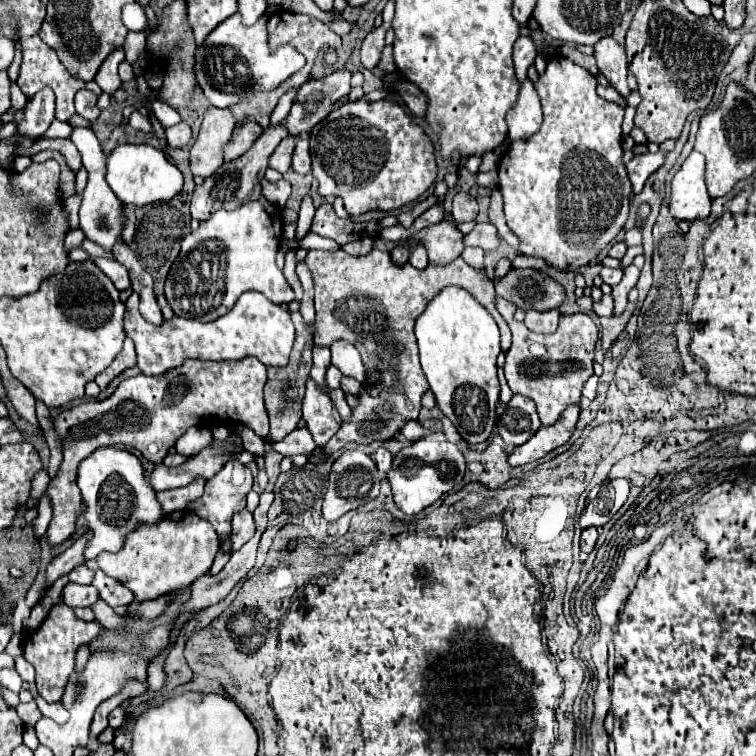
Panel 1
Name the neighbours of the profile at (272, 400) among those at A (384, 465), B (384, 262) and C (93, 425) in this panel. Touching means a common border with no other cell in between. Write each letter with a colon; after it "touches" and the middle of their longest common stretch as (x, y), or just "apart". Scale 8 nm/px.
A: apart
B: touches (314, 334)
C: touches (264, 403)

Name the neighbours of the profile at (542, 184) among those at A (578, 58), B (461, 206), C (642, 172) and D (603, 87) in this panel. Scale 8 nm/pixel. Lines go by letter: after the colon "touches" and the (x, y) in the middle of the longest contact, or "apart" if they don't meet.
A: touches (577, 64)
B: apart
C: touches (628, 178)
D: touches (604, 97)

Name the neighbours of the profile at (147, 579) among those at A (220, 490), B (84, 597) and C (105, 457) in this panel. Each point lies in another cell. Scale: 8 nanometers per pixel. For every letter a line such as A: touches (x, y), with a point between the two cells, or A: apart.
A: touches (207, 521)
B: apart
C: touches (126, 538)

